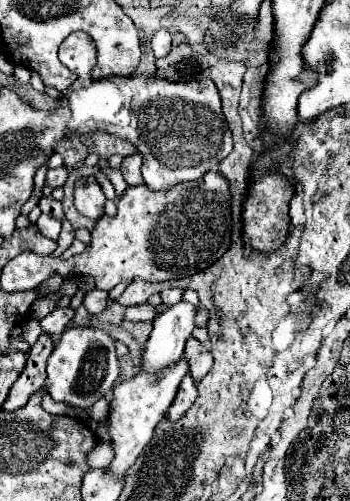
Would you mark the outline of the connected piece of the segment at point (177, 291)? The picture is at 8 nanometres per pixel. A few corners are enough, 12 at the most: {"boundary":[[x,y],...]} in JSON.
{"boundary":[[165,289],[163,303],[173,305],[181,301],[185,289]]}

